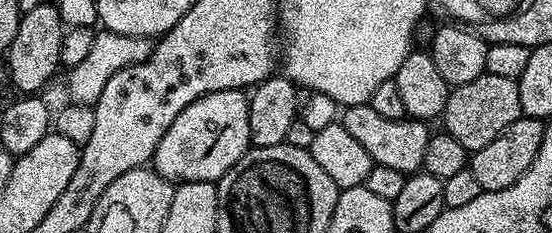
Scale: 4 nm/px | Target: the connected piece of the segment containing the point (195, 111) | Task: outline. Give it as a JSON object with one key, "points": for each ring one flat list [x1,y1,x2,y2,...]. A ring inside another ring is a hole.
{"points":[[238,88,207,92,170,122,170,130,162,134,150,164,159,176,173,182,218,182,251,144,248,96]]}

